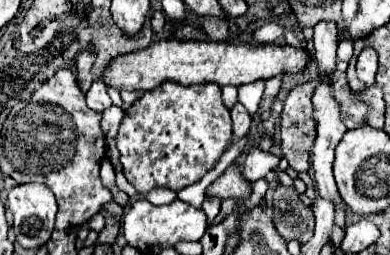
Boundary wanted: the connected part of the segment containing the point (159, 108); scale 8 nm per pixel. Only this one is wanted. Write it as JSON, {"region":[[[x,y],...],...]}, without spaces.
{"region":[[[166,80],[158,88],[144,92],[126,110],[116,134],[122,172],[140,194],[154,188],[170,188],[178,192],[184,186],[198,182],[216,166],[230,142],[232,118],[230,110],[222,102],[220,86],[182,86],[174,80]]]}

